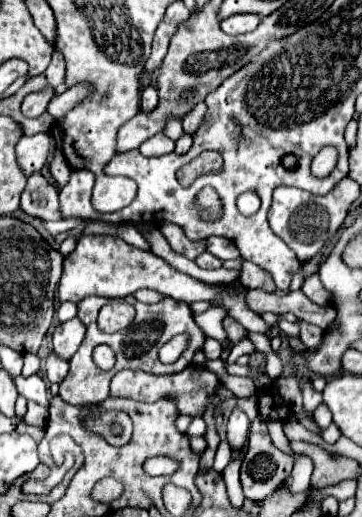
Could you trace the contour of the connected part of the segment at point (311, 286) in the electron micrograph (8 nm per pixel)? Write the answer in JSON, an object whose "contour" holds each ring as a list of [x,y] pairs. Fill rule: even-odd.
{"contour":[[[317,274],[309,276],[309,278],[305,280],[305,284],[303,284],[301,290],[303,290],[303,294],[305,294],[309,300],[313,300],[313,302],[319,304],[319,306],[327,306],[327,304],[331,302],[331,294],[327,294],[327,292],[323,290]]]}

